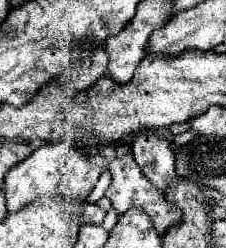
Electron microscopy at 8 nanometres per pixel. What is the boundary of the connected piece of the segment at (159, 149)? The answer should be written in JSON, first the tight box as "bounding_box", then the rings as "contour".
{"bounding_box":[131,132,175,194],"contour":[[[141,132],[135,134],[131,150],[141,172],[161,194],[165,194],[165,190],[175,182],[175,154],[171,144],[153,132]]]}

